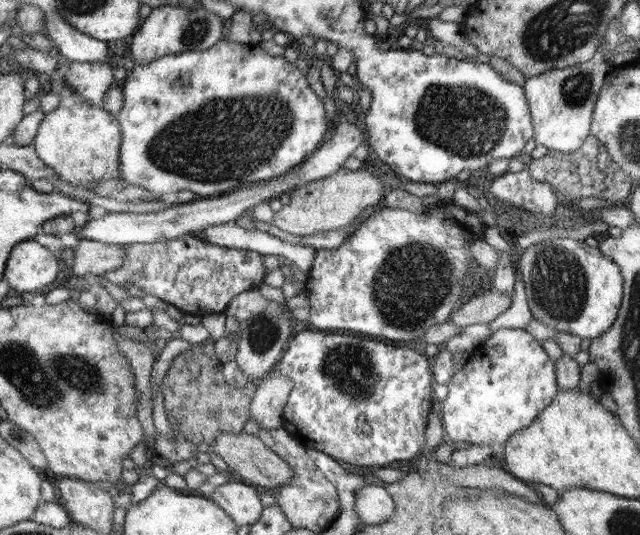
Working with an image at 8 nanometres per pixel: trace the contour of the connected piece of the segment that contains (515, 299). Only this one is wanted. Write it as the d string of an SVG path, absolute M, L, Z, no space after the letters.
M516 271L516 282L512 294L511 306L505 312L501 312L490 322L492 333L499 328L519 328L526 330L527 324L533 319L528 300L526 298L525 284Z

